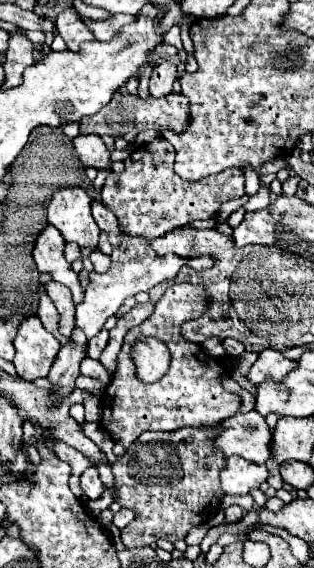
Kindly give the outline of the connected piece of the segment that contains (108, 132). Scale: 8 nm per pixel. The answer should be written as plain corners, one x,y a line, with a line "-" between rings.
115,94
111,98
111,104
103,106
95,116
91,118
83,118
79,124
79,132
81,134
97,134
101,136
101,140
105,142
107,150
113,152
115,146
115,138
125,138
127,142
135,142
135,138
151,128
151,130
173,130
173,132
183,132
183,128
187,128
191,116
189,116
189,100
183,94
167,94
163,98
153,98
149,96
147,100
141,100
139,96
123,96
123,94

